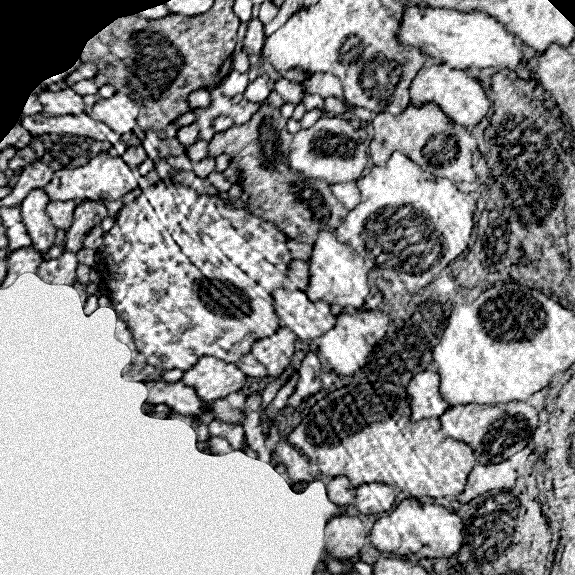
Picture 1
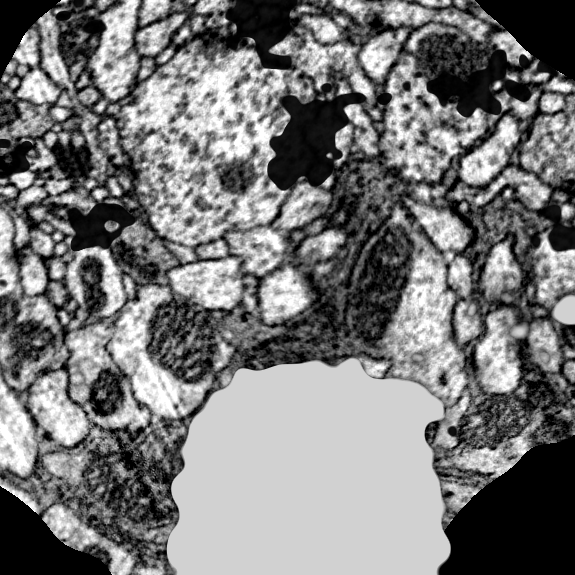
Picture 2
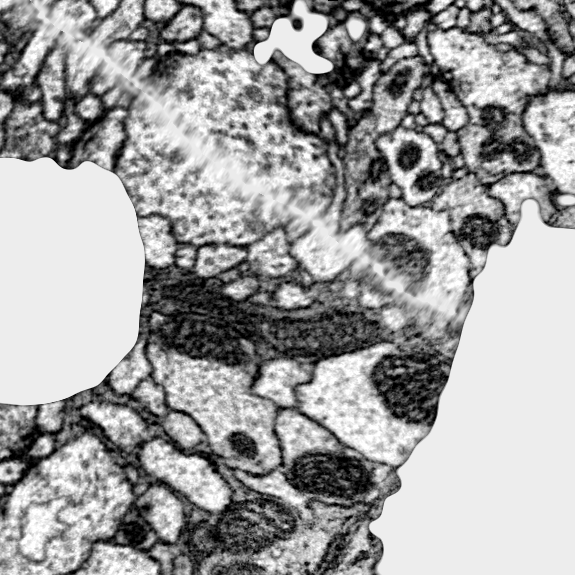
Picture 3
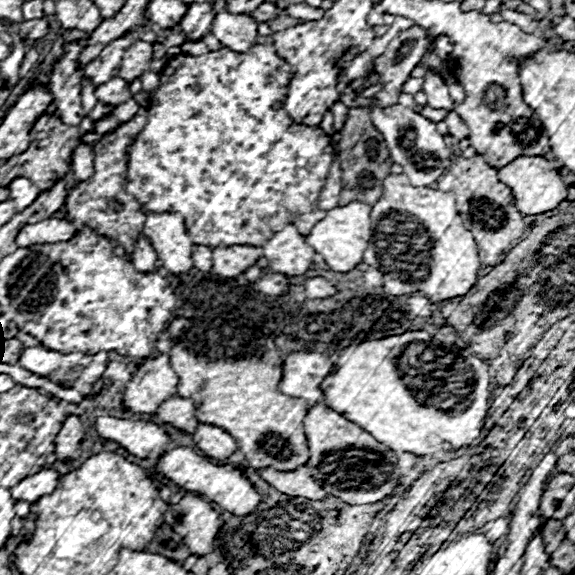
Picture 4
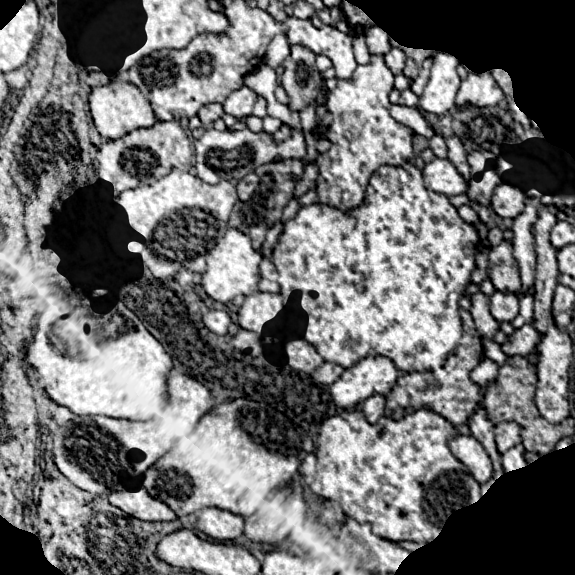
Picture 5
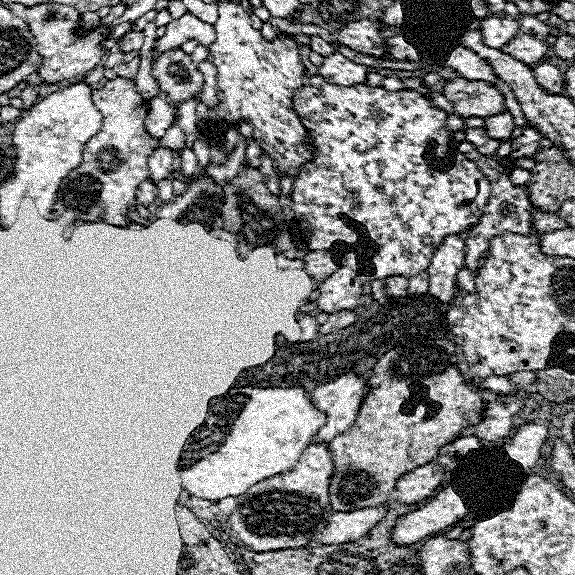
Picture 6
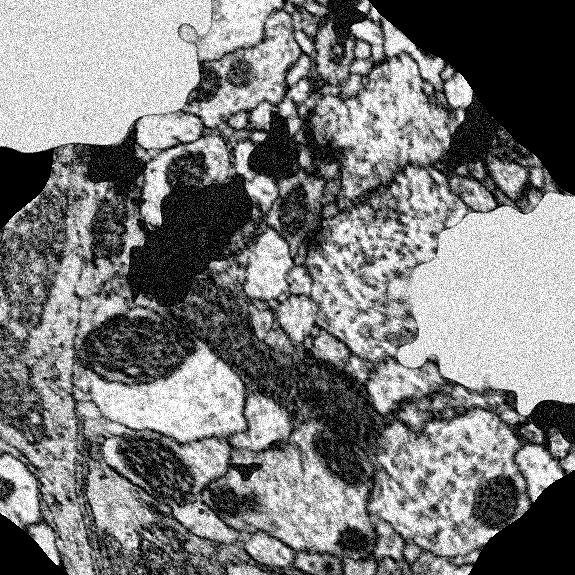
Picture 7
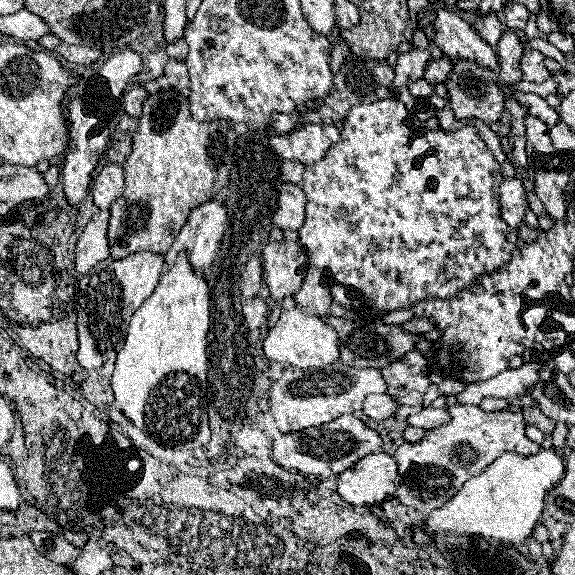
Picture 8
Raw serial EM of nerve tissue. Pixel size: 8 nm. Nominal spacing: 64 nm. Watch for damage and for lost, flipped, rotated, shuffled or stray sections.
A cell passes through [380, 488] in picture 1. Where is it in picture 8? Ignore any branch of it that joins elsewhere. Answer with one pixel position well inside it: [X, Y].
[108, 187]

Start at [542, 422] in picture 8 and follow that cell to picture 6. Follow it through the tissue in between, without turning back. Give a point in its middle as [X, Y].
[130, 69]

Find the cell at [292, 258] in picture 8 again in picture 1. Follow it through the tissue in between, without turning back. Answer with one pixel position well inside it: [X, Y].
[306, 321]

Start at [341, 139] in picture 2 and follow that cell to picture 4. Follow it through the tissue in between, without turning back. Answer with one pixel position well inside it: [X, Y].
[167, 232]

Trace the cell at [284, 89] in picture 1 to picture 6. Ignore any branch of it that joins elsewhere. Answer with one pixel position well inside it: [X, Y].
[161, 166]

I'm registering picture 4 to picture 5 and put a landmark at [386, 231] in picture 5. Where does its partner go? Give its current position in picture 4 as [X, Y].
[245, 113]

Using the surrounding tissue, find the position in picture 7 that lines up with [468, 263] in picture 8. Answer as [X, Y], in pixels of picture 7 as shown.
[392, 197]

